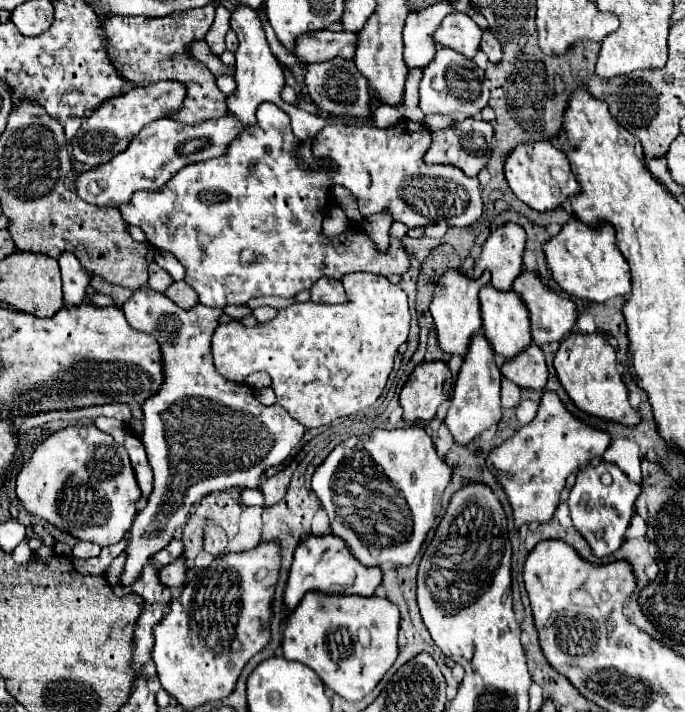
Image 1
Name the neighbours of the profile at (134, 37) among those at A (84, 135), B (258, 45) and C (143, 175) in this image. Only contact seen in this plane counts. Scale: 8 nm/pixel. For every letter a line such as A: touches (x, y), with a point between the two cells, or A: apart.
A: touches (168, 79)
B: touches (227, 105)
C: touches (198, 122)

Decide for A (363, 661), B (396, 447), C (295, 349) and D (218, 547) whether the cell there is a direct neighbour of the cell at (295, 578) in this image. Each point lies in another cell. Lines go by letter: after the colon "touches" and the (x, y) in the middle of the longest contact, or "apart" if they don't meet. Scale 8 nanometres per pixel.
A: touches (330, 592)
B: touches (352, 552)
C: apart
D: apart

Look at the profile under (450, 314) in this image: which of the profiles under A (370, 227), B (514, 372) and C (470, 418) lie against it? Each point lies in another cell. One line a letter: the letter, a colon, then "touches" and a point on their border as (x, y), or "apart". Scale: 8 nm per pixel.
A: apart
B: apart
C: touches (469, 342)

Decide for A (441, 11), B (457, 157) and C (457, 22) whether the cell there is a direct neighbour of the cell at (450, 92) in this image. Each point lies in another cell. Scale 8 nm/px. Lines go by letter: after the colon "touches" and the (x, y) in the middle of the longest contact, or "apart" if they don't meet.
A: touches (431, 59)
B: touches (468, 117)
C: touches (456, 50)

